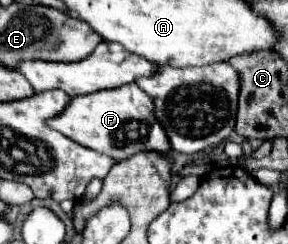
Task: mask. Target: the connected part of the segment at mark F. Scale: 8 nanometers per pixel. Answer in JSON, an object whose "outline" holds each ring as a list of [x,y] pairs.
{"outline":[[[135,83],[119,89],[97,91],[81,97],[73,97],[67,109],[49,121],[53,129],[59,129],[65,137],[89,147],[93,151],[111,155],[117,161],[129,159],[139,151],[157,151],[167,155],[171,143],[167,143],[167,133],[157,121],[153,111],[153,99],[143,93]]]}

